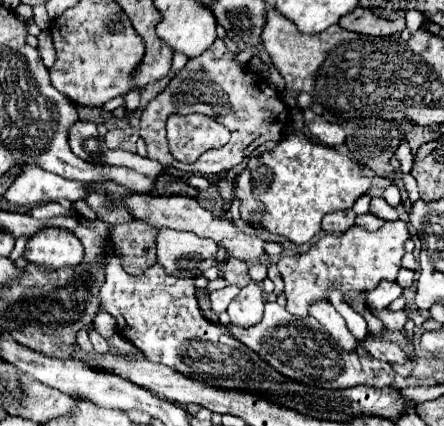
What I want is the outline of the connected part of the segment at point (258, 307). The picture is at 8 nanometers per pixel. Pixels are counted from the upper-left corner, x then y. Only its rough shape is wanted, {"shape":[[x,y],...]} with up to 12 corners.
{"shape":[[250,282],[230,302],[230,324],[262,320],[262,288]]}

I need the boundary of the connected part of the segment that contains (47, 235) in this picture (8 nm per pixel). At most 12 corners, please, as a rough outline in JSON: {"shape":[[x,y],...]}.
{"shape":[[46,228],[28,240],[28,262],[54,272],[80,264],[72,232]]}

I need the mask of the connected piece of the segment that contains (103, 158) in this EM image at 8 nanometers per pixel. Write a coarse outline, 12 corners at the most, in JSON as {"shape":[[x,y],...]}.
{"shape":[[94,122],[70,128],[72,152],[92,164],[130,168],[148,178],[162,164],[126,150],[110,150]]}

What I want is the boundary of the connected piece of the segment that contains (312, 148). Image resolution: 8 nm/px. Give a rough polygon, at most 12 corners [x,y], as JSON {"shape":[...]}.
{"shape":[[288,134],[240,172],[240,216],[310,242],[370,178]]}

